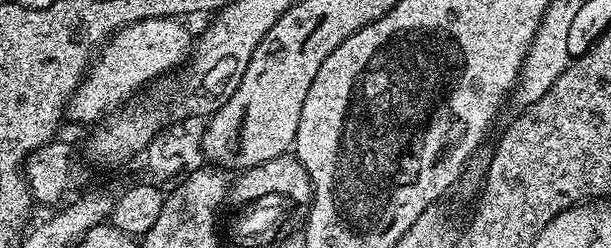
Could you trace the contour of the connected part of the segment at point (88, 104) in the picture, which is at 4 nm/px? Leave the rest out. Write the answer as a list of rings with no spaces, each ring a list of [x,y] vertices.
[[[175,17],[146,19],[130,23],[128,27],[115,32],[103,44],[97,58],[88,67],[75,95],[67,103],[66,118],[75,123],[98,124],[104,117],[124,106],[132,97],[138,96],[138,91],[146,83],[151,83],[158,75],[173,70],[182,59],[184,62],[188,58],[193,39],[192,36],[187,36],[187,27],[183,23],[186,22]]]

